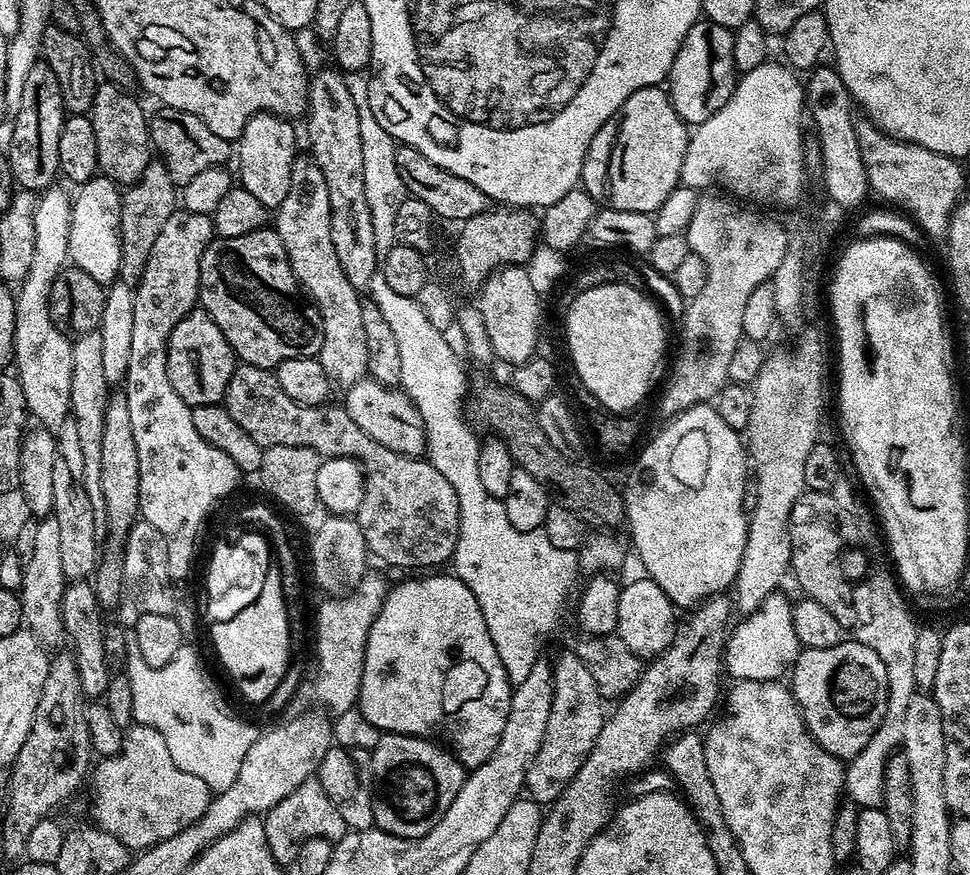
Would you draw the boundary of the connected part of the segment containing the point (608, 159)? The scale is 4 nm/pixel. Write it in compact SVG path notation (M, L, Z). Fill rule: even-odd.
M663 87L643 88L630 94L620 111L590 142L580 175L584 191L600 206L655 214L658 206L666 202L666 194L680 184L689 135L689 125L680 119Z

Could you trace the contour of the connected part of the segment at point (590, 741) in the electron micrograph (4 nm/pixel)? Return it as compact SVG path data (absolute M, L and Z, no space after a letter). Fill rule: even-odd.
M568 650L568 652L562 653L557 660L554 660L554 663L552 664L552 677L554 678L554 704L550 706L550 718L546 722L546 734L542 738L542 746L538 746L538 754L534 754L534 758L528 764L526 778L524 779L524 786L527 795L541 806L548 806L555 802L555 800L564 793L566 786L574 778L574 774L578 774L578 770L582 770L582 762L586 762L586 758L590 754L590 750L594 750L594 742L598 738L598 734L602 730L602 726L606 719L606 708L604 712L604 704L606 704L605 697L600 695L598 682L594 682L594 677L591 676L590 670L586 670L586 662L582 662L582 658L578 658L575 651Z

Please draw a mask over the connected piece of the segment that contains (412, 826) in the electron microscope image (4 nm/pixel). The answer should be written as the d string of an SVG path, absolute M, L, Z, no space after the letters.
M386 732L381 735L379 742L372 751L373 782L375 784L373 818L375 827L383 832L413 840L425 836L450 810L450 802L458 798L458 790L462 790L466 769L447 747L439 748L435 739L427 736L407 736L397 732Z

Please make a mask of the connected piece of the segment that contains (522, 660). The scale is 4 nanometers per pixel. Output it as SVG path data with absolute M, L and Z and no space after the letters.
M380 290L374 296L374 302L390 325L394 339L398 342L398 355L402 358L402 374L399 387L412 399L412 404L420 411L424 423L426 439L426 459L454 486L454 494L458 494L458 542L450 561L451 571L478 598L478 606L482 606L482 618L486 618L486 630L490 630L490 638L494 642L494 650L498 650L498 658L502 658L502 666L506 670L506 678L515 686L523 682L534 662L541 659L540 643L544 635L556 624L564 603L568 600L568 591L576 580L578 573L578 556L576 552L563 552L546 538L542 530L523 532L510 526L510 518L506 518L503 500L486 494L478 475L478 450L481 437L476 437L473 425L466 419L466 397L469 395L468 376L464 373L465 361L456 357L454 349L448 345L448 336L434 330L422 314L422 306L418 306L415 296L403 296L387 290Z

